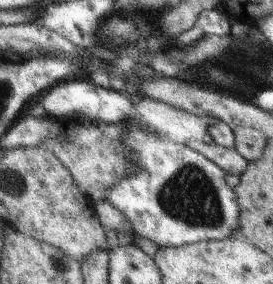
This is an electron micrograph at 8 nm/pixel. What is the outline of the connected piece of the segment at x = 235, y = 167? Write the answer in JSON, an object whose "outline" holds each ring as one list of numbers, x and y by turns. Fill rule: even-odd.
{"outline":[[191,141,188,146,207,156,207,159,218,164,226,173,239,176,246,173,249,162,235,148,227,149,215,142,211,145,205,145,205,143,199,143,199,141]]}

